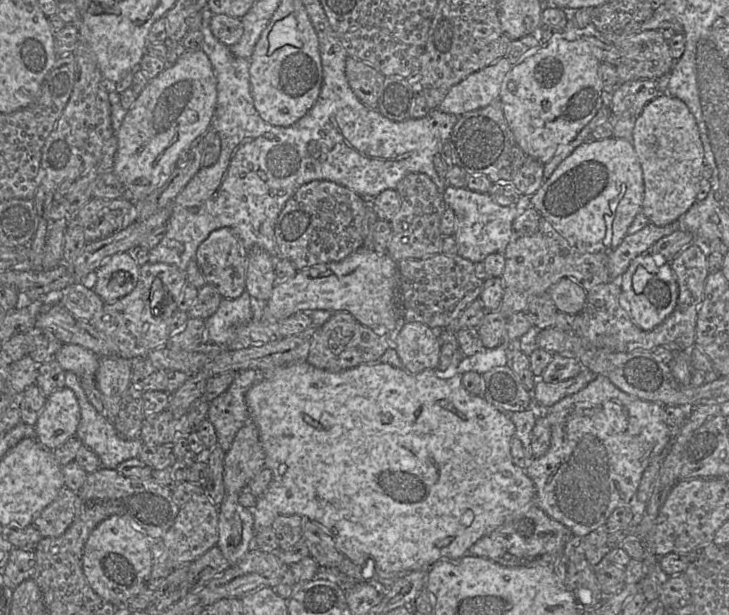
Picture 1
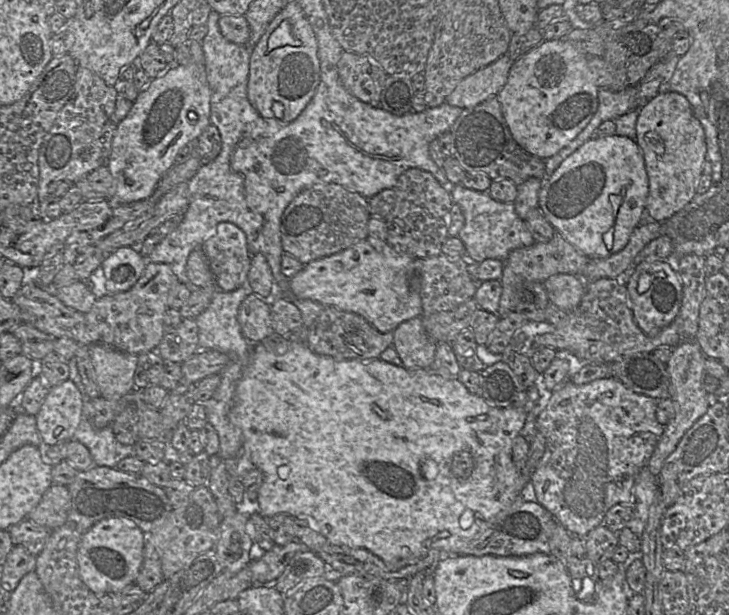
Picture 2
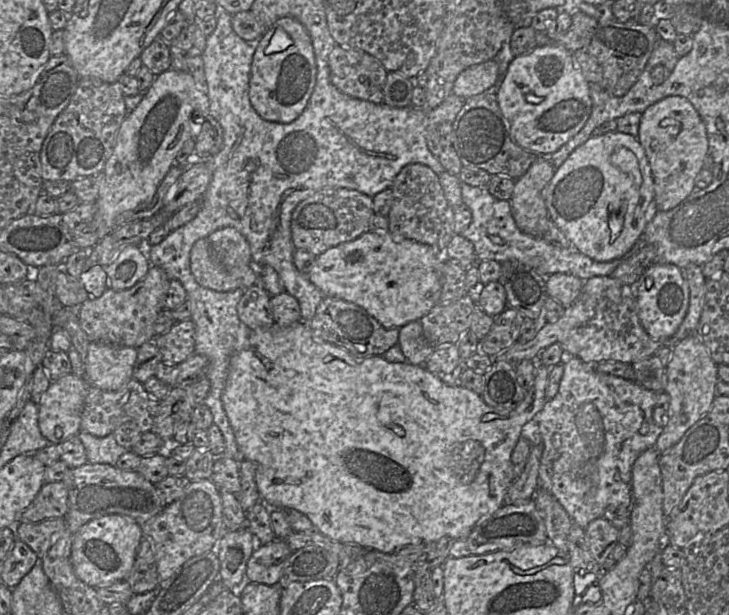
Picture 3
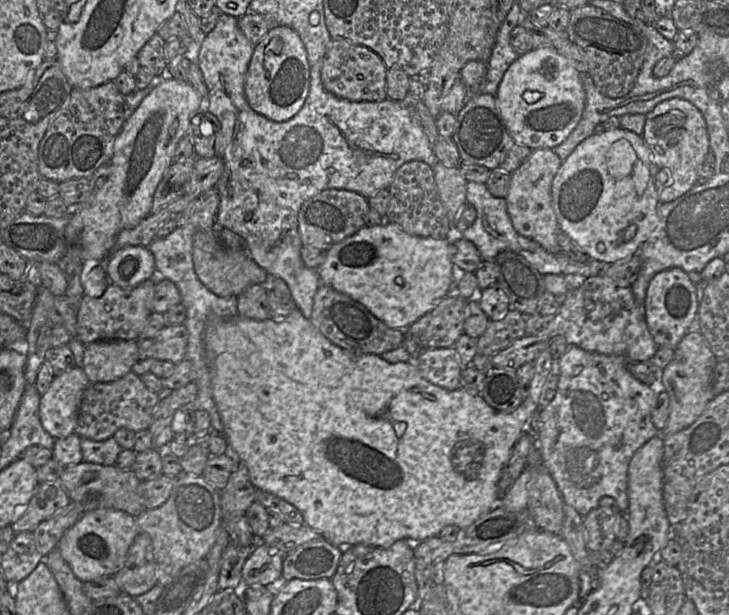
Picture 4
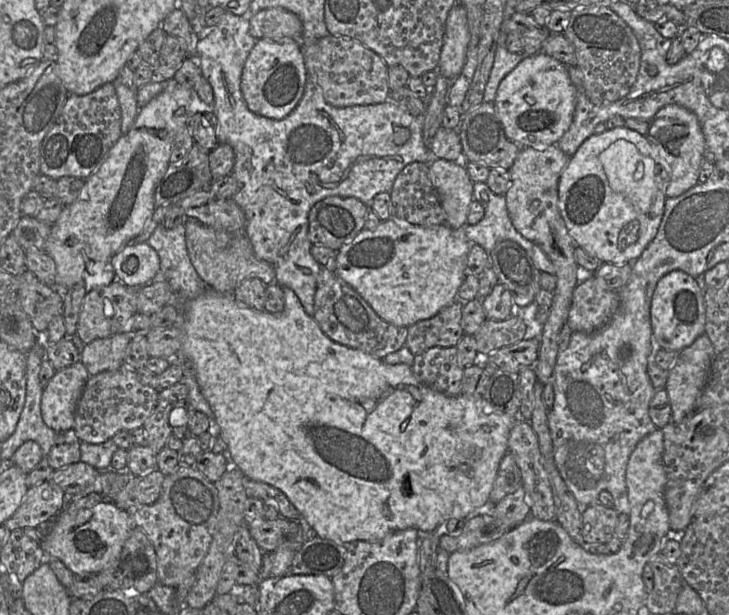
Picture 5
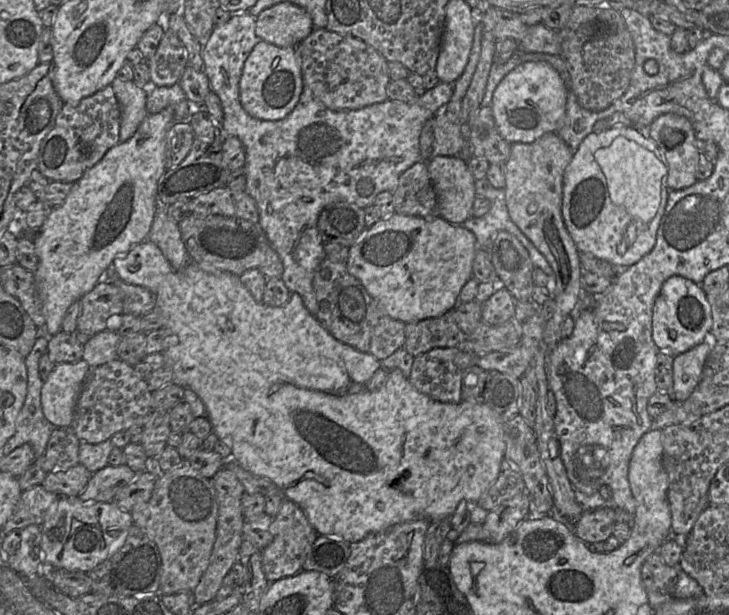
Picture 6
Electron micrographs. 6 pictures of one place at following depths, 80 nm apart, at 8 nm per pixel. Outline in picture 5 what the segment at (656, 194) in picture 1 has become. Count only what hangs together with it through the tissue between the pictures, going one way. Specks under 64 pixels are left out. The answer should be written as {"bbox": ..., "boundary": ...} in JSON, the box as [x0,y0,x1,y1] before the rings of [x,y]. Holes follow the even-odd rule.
{"bbox":[646,104,706,197],"boundary":[[[677,104],[662,107],[648,122],[646,138],[671,167],[671,178],[665,190],[666,197],[676,197],[696,185],[699,180],[700,161],[706,144],[698,118],[688,109]]]}

